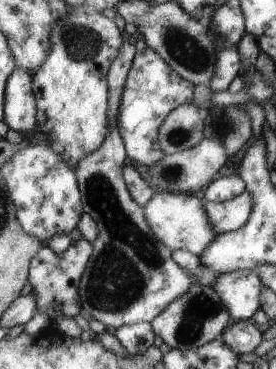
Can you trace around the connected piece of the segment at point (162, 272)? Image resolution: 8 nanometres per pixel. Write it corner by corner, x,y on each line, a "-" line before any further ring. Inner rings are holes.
133,36
121,43
117,57
109,66
109,132
102,145
81,159
73,168
80,187
82,210
93,218
98,236
91,242
93,249
88,266
81,274
78,298
90,318
105,327
117,329
132,323
149,323
190,285
206,285
219,275
199,265
191,275
173,261
172,251
155,238
146,222
142,207
131,197
123,180
123,166
129,162
125,145
116,124
123,84
135,56

